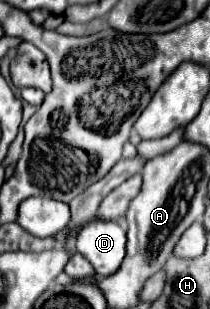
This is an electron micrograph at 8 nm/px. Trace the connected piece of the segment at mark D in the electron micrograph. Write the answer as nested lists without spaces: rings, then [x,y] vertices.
[[[89,222],[77,236],[77,252],[87,256],[99,276],[111,276],[123,262],[125,242],[119,222]]]

